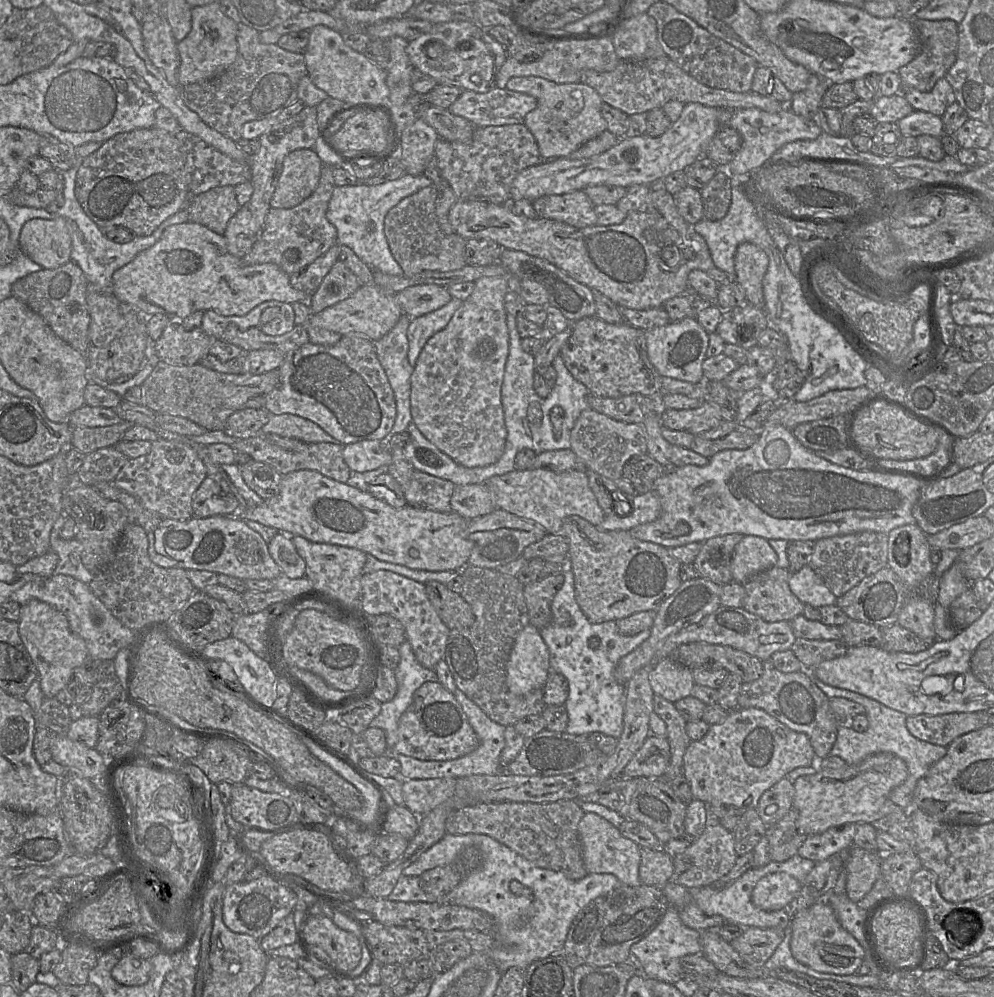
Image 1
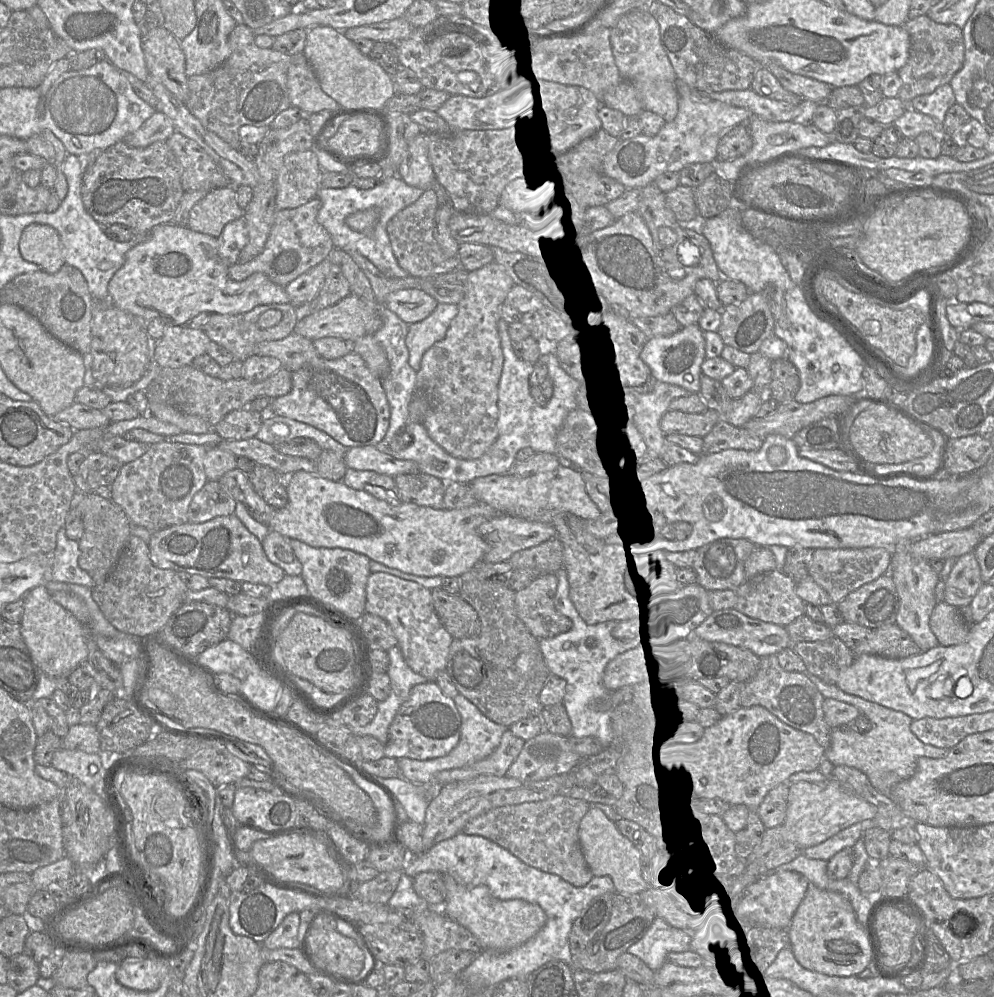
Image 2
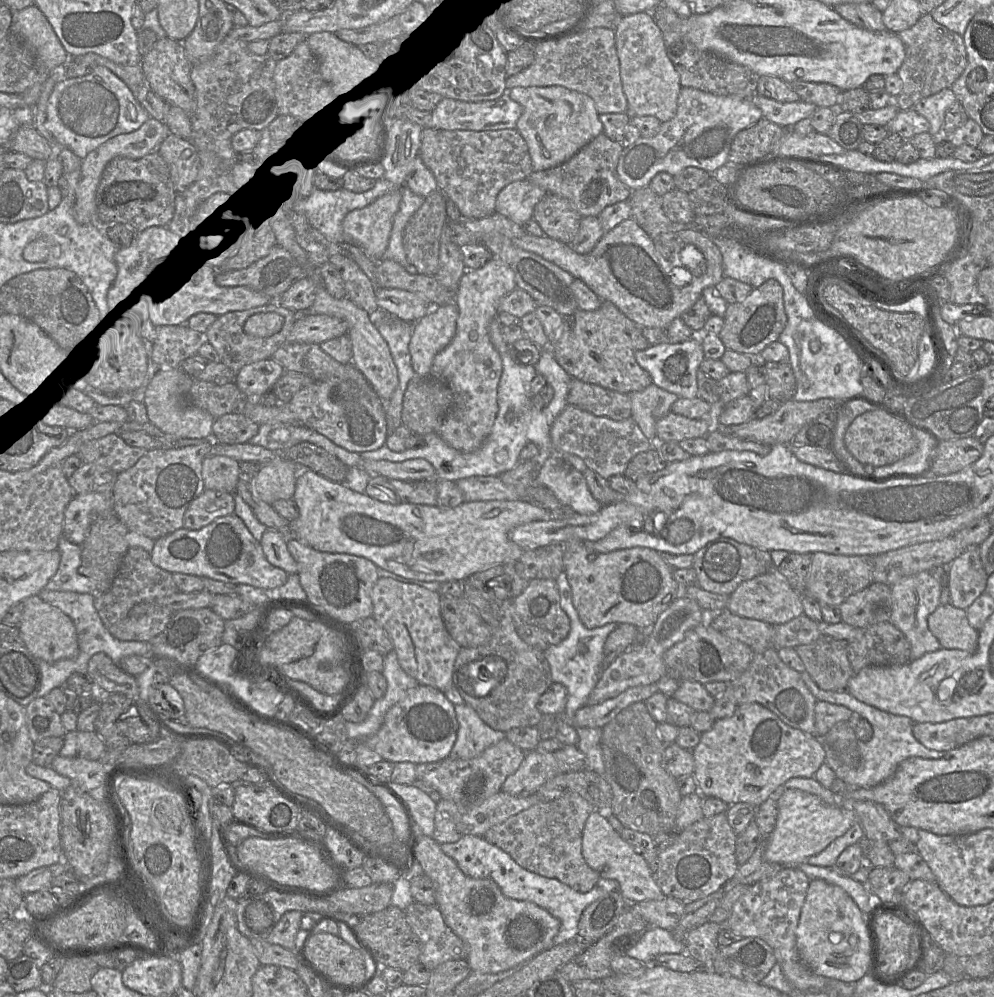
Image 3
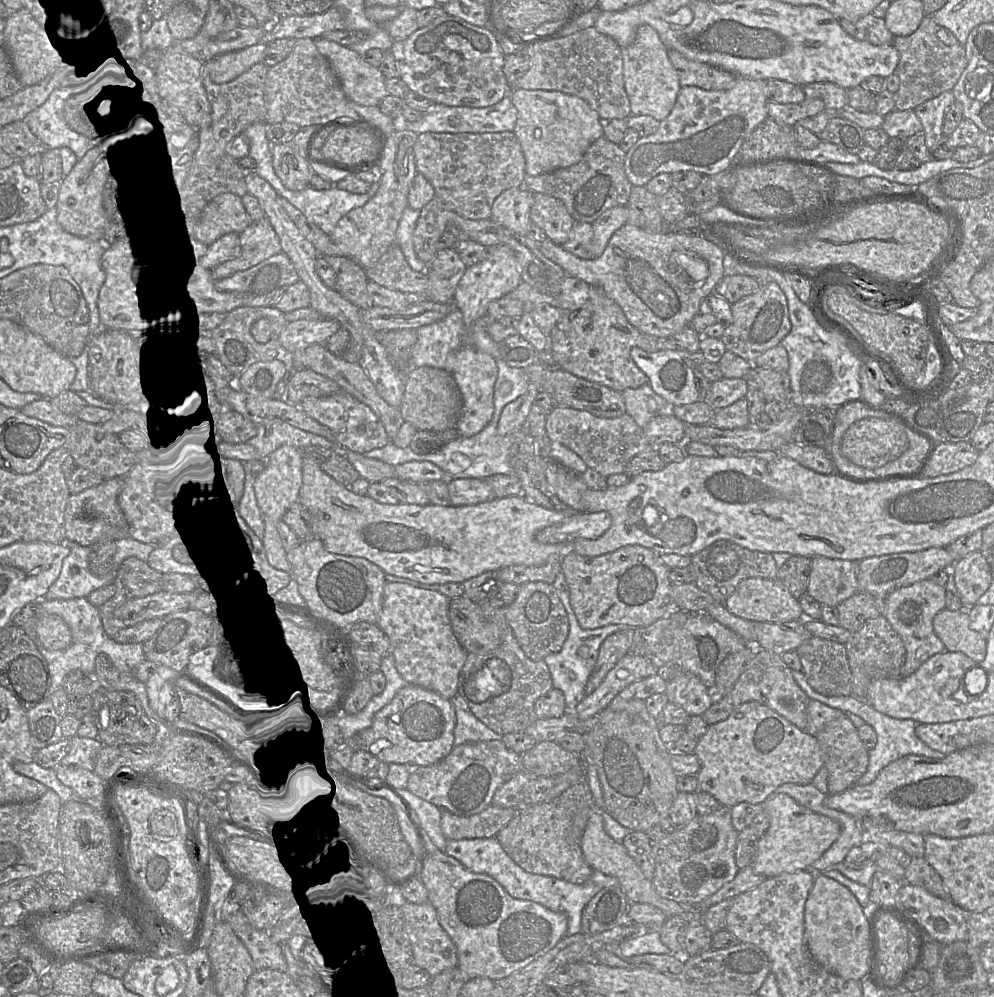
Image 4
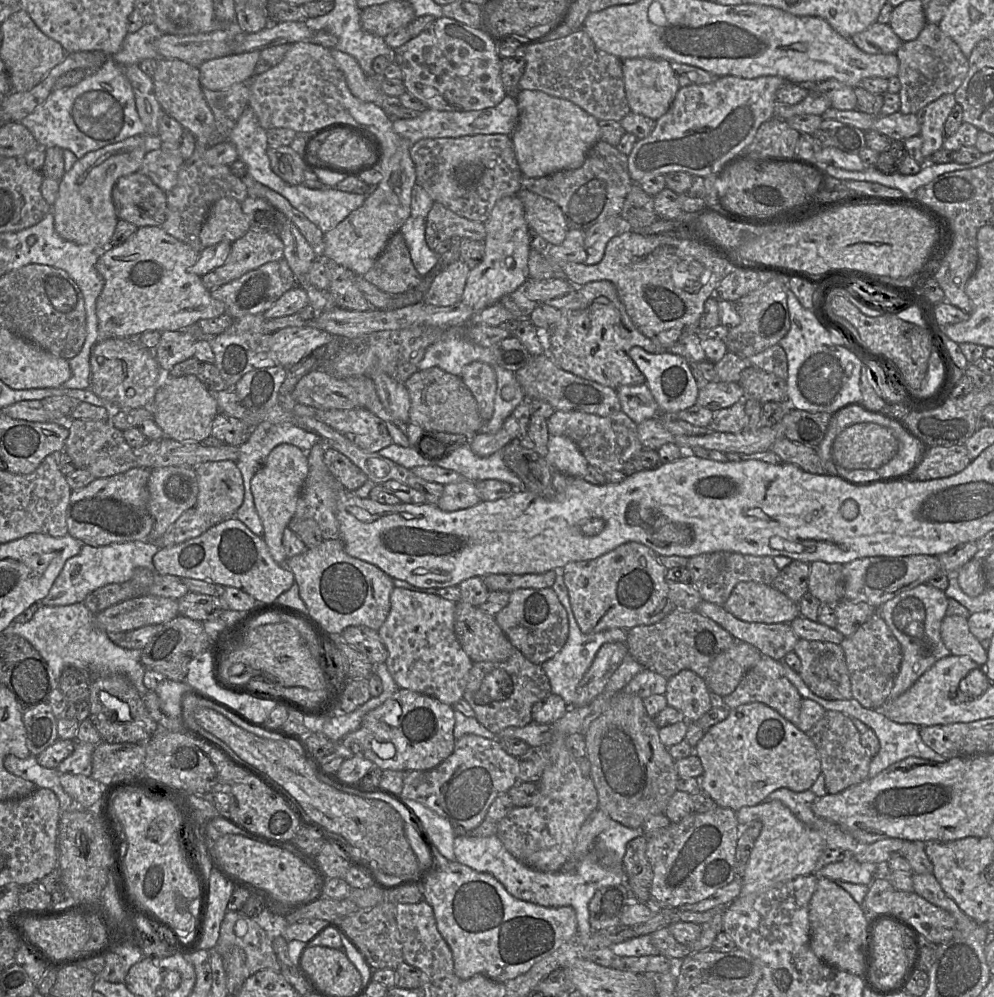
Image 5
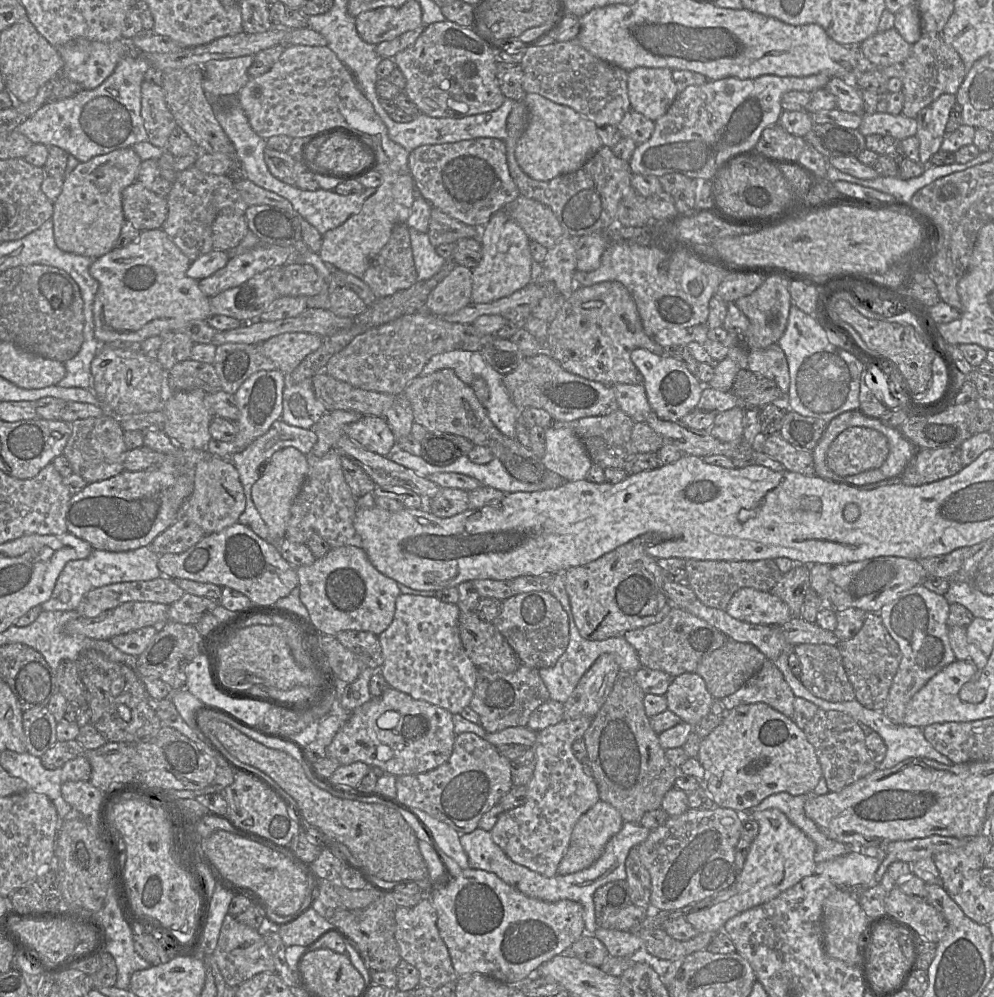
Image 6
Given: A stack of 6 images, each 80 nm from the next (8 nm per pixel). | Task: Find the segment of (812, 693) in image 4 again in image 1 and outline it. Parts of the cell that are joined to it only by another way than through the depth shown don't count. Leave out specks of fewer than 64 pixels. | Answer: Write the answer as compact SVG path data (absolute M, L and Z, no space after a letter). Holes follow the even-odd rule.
M812 674L811 676L817 686L829 699L840 697L864 706L866 709L865 714L867 715L869 721L869 726L864 732L855 731L850 726L850 723L839 724L836 742L830 751L830 755L840 757L847 765L859 764L867 757L881 752L890 752L903 759L907 765L908 776L901 785L892 790L889 795L889 799L900 808L911 810L913 808L913 792L917 782L926 775L929 768L935 762L939 761L946 755L947 747L931 744L914 737L907 729L907 716L903 712L889 708L886 705L857 692L832 687L821 682Z

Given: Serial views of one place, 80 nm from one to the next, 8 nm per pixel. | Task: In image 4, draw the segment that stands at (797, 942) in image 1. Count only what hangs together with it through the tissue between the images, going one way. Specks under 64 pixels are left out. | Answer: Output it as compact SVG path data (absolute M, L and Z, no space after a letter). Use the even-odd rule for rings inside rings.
M816 873L815 881L813 887L811 888L808 898L805 903L804 908L804 931L805 931L805 940L807 947L812 958L821 965L825 970L835 975L838 975L845 979L852 979L861 981L866 978L867 973L867 958L869 953L869 942L868 942L868 924L866 919L866 914L869 909L864 909L856 899L856 897L851 893L851 891L845 886L841 885L837 881L828 878L820 873Z

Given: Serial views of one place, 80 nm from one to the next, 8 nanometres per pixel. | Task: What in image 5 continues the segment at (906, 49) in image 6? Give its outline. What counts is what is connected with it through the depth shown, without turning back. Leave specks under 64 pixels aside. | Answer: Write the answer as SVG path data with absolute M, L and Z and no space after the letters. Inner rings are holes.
M878 21L847 39L868 54L896 54L903 43L889 24Z

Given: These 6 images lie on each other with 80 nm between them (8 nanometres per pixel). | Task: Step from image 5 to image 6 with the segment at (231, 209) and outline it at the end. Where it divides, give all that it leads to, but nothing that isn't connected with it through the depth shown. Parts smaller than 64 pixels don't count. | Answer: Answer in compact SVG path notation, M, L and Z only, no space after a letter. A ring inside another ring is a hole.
M223 209L213 223L213 247L215 250L228 251L236 247L248 233L245 216Z

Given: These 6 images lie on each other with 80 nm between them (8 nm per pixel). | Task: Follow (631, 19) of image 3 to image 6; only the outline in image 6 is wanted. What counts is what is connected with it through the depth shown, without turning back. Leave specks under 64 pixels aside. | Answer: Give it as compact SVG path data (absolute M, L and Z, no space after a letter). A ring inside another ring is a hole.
M637 67L628 71L631 109L656 121L664 115L679 94L669 68Z

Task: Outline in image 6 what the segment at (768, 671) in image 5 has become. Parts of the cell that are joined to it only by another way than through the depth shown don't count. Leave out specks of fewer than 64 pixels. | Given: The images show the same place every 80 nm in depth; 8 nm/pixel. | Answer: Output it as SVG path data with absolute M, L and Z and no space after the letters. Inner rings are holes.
M766 659L763 666L736 692L721 699L726 711L740 705L765 703L792 719L795 695L774 662Z

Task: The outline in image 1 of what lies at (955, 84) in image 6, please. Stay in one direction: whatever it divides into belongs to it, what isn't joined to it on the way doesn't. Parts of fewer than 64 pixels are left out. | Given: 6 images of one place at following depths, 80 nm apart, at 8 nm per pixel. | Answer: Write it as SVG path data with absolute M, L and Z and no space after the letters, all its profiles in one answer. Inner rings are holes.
M913 19L919 39L919 50L915 58L902 66L898 71L901 78L901 90L916 89L929 92L935 83L945 77L948 70L955 63L958 48L958 24L950 19L925 20Z

